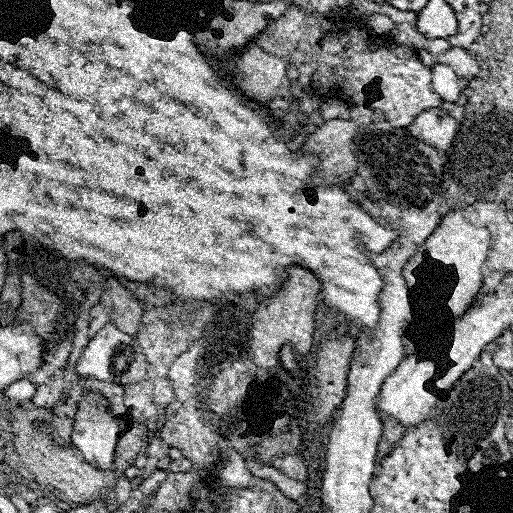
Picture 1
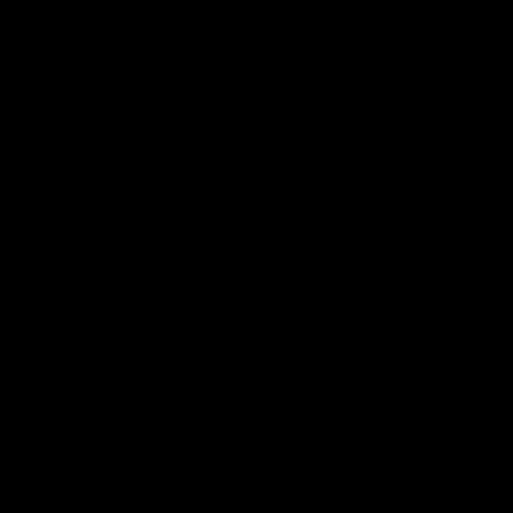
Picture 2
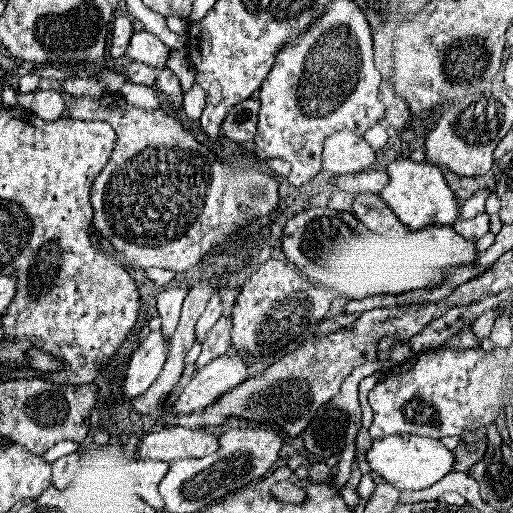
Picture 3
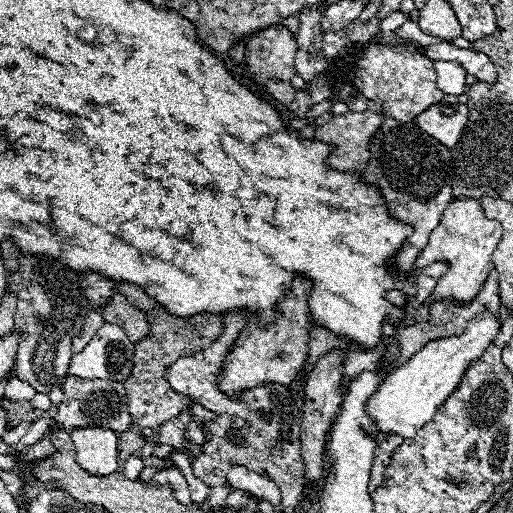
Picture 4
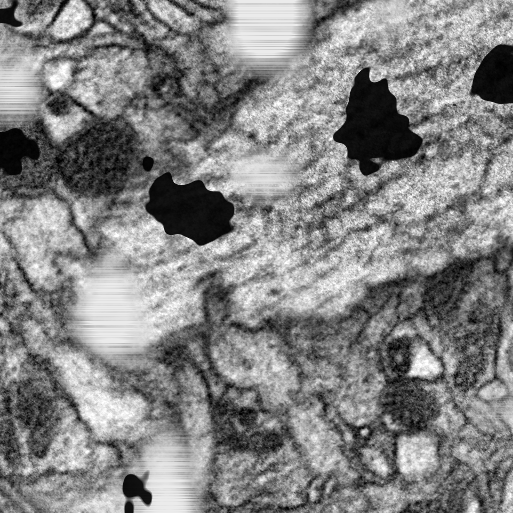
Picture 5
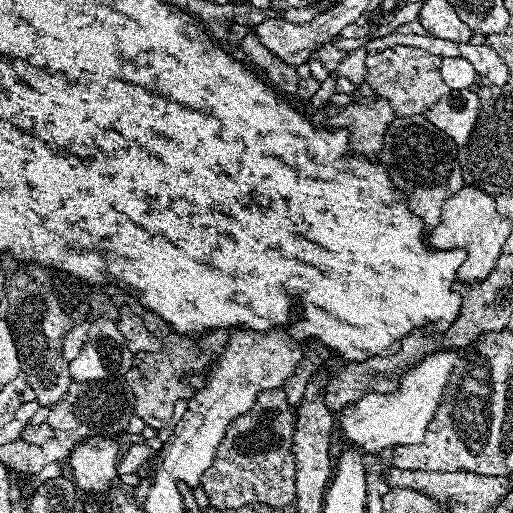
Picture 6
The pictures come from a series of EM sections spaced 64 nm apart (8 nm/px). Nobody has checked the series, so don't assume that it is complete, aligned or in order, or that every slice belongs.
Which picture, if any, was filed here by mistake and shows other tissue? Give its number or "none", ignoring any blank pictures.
3

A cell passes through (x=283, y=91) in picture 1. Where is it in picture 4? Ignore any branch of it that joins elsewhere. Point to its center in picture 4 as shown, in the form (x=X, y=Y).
(x=269, y=53)

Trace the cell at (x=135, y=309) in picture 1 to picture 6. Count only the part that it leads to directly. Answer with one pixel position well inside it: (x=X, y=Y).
(x=133, y=327)

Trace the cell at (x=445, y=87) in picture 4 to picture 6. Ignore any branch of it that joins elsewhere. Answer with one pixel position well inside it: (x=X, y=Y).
(x=458, y=73)

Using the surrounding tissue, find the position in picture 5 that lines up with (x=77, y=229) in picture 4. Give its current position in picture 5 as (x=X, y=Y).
(x=435, y=229)

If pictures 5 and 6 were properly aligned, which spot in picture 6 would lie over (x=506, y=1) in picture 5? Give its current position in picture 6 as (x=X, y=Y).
(x=6, y=1)

